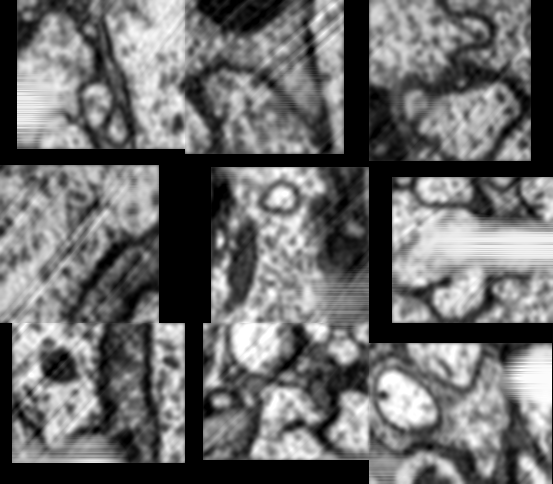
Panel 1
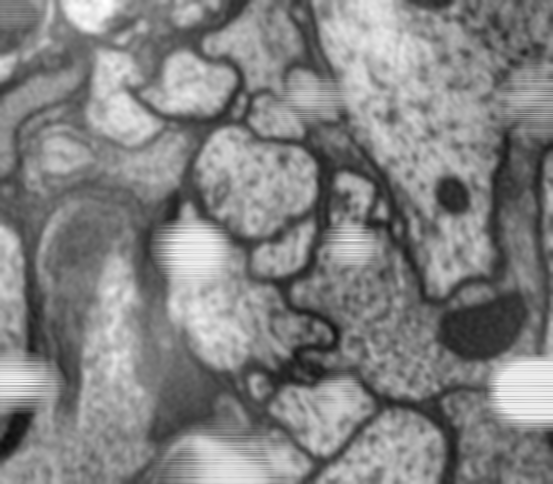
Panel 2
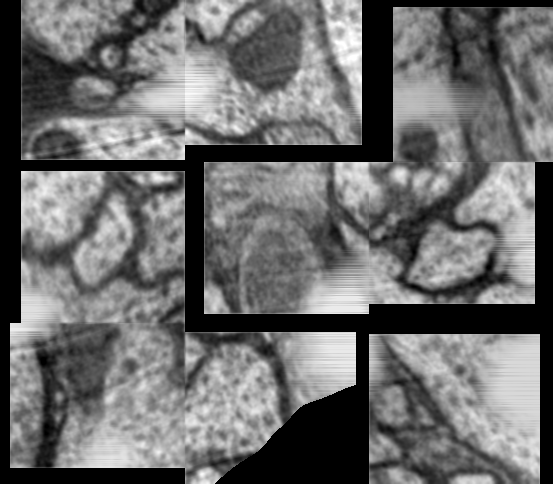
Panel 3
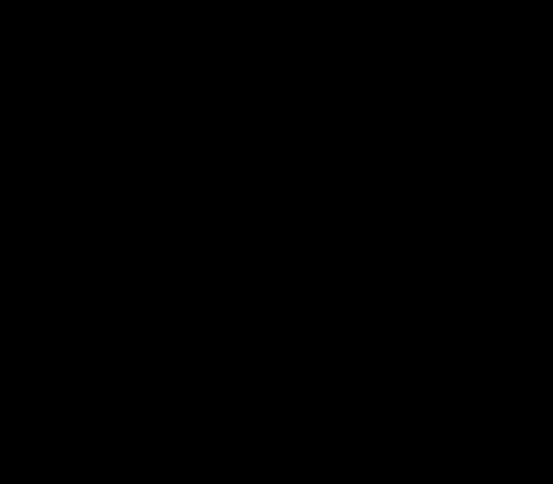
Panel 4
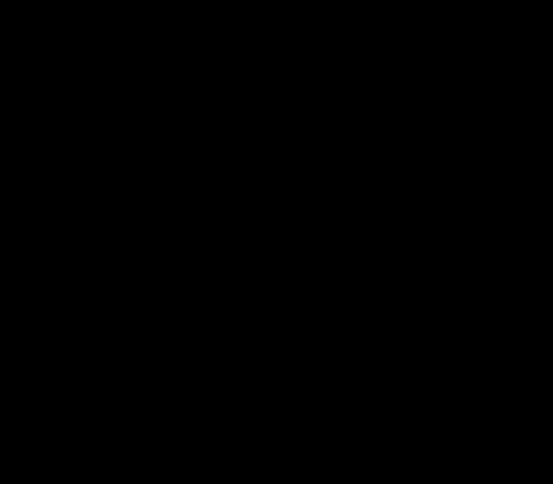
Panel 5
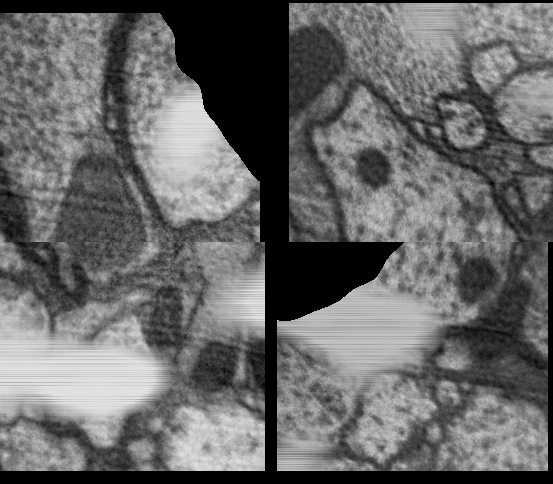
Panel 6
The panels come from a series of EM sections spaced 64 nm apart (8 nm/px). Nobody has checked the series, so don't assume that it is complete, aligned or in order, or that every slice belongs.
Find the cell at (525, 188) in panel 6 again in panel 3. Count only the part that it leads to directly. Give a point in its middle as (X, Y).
(390, 406)

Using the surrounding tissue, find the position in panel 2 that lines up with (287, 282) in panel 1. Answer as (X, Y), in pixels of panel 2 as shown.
(110, 406)

